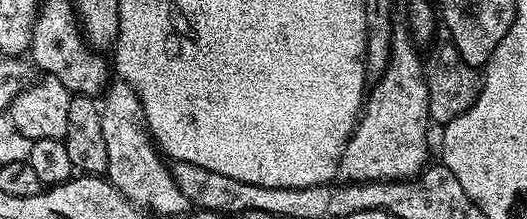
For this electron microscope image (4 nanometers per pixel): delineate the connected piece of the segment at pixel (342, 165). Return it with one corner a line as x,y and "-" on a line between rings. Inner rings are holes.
399,25
392,33
391,60
380,79
374,82
366,96
361,114
354,124
351,138
348,139
339,162
338,178
345,183
372,183
382,179
413,179
424,167
427,159
427,127
429,128
429,89
423,78
424,60
411,32

